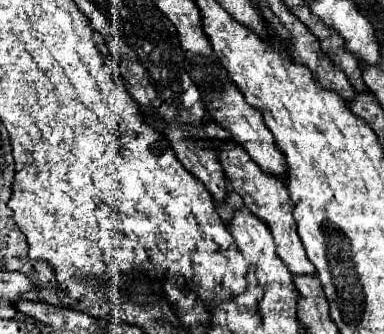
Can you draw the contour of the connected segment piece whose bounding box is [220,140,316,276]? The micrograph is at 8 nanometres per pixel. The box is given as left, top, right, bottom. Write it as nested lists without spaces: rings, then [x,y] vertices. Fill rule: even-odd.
[[[232,140],[220,148],[220,164],[222,164],[224,172],[226,172],[226,178],[228,178],[230,186],[232,186],[232,190],[242,196],[246,208],[252,214],[256,214],[256,218],[264,220],[266,226],[270,228],[270,232],[274,236],[274,244],[276,244],[276,254],[280,256],[280,260],[284,260],[288,270],[294,276],[316,274],[316,270],[314,270],[312,262],[308,260],[306,250],[304,250],[304,246],[300,242],[300,236],[296,232],[296,222],[292,218],[294,204],[290,202],[290,194],[288,194],[286,184],[280,178],[262,172],[258,168],[258,164],[238,144],[234,144]]]

